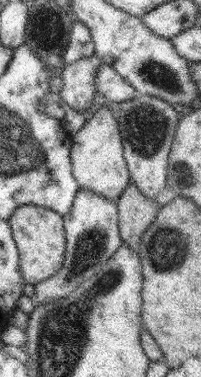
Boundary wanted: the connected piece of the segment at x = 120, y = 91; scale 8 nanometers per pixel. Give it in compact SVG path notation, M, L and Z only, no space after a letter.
M106 64L98 68L94 81L97 92L111 102L129 101L137 95L136 90L115 69Z

